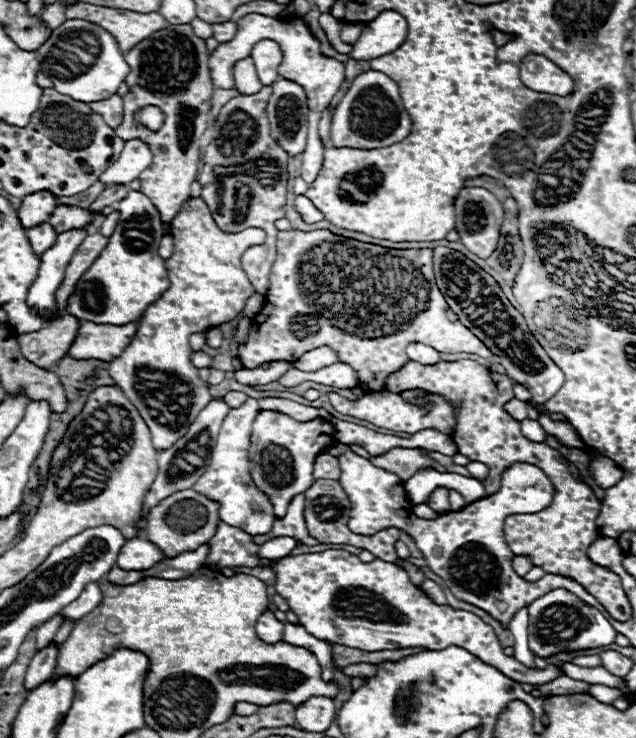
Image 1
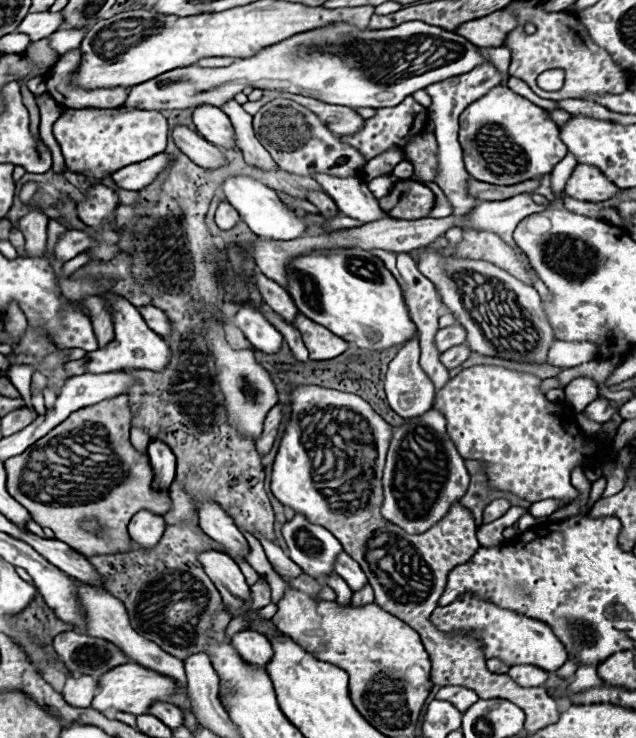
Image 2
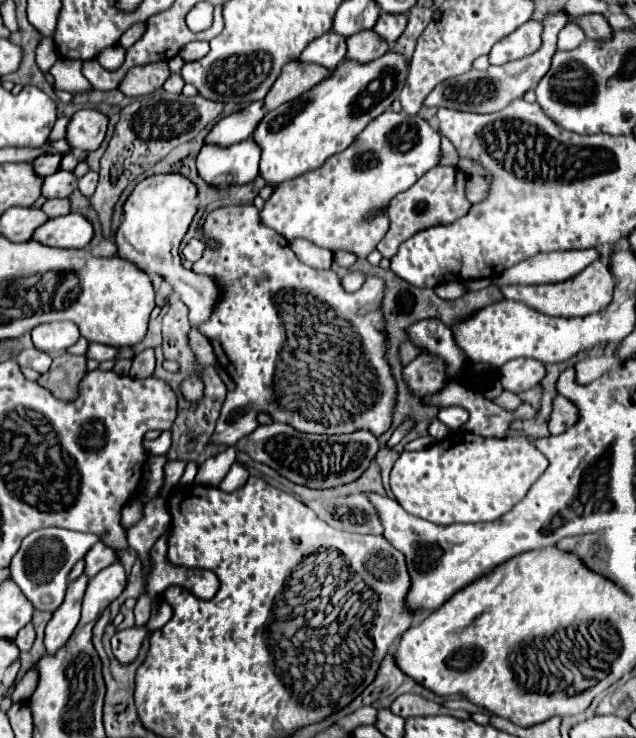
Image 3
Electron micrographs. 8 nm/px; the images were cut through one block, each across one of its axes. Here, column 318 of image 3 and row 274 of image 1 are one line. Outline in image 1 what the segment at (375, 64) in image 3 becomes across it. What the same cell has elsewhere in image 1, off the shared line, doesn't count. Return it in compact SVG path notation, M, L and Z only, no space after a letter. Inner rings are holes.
M130 190L128 196L116 204L116 210L120 212L120 220L106 250L76 282L74 294L68 298L66 312L84 322L114 326L136 322L170 286L164 260L158 256L158 244L166 234L166 224L160 220L156 206L138 190Z

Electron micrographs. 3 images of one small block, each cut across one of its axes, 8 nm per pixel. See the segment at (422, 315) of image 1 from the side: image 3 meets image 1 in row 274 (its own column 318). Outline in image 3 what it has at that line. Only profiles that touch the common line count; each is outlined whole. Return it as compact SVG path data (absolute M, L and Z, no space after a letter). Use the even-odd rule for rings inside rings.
M254 204L216 208L208 214L204 230L198 230L198 240L206 242L204 232L208 238L216 240L220 248L216 242L208 240L210 248L206 246L204 256L192 270L214 276L224 284L226 294L208 324L202 324L200 332L208 336L218 364L224 366L228 376L236 382L236 388L228 392L224 400L212 440L234 446L240 438L256 430L260 412L270 414L274 422L290 424L298 432L330 436L368 430L374 436L382 436L392 426L396 406L396 380L386 360L388 334L382 314L386 282L372 276L358 292L346 292L332 270L314 270L302 264L288 242L260 222Z

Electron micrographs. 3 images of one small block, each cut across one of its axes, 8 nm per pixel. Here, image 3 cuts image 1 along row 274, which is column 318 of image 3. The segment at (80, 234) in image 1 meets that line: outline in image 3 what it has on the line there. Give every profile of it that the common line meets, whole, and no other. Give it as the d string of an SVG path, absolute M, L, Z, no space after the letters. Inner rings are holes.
M326 32L320 38L314 38L302 52L302 62L314 62L328 70L334 70L346 58L346 38L336 32Z

